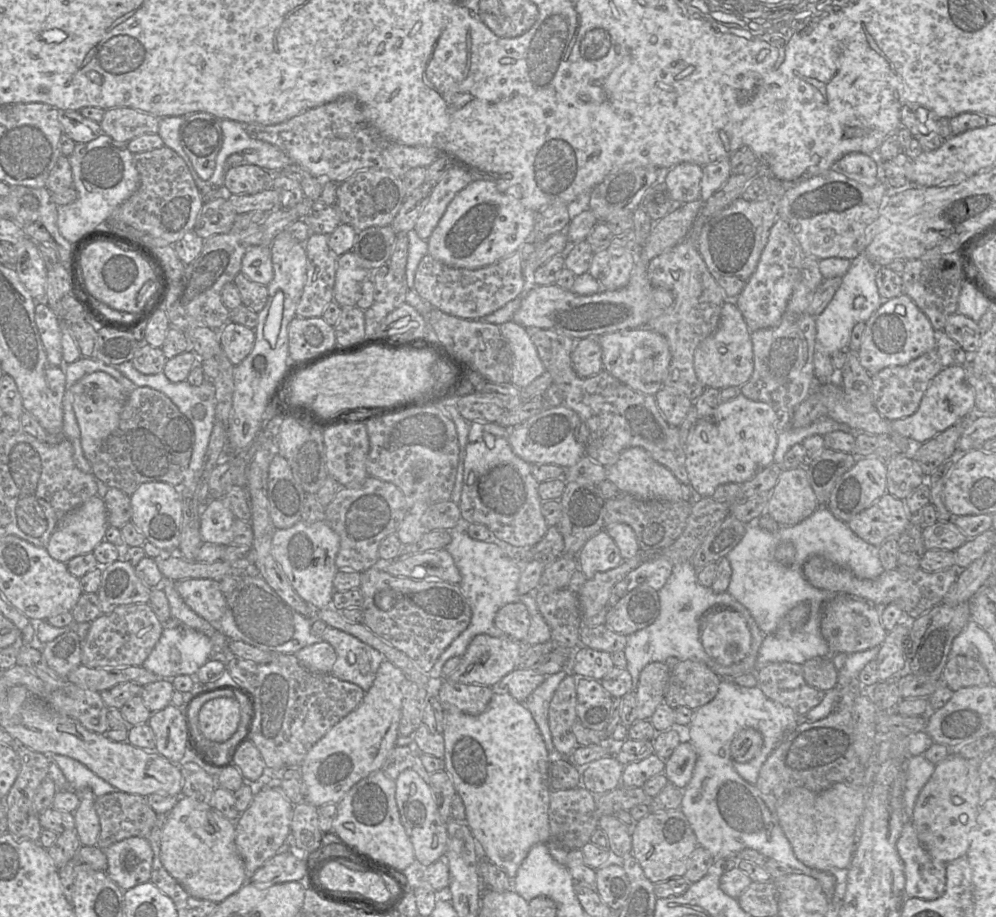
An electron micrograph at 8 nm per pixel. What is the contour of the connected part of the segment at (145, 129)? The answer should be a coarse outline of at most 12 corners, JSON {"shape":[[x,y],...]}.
{"shape":[[111,108],[103,134],[128,143],[157,133],[159,118],[133,108]]}

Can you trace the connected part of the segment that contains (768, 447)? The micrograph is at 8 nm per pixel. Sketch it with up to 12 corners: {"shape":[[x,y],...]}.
{"shape":[[741,393],[685,445],[693,489],[743,484],[773,463],[776,410]]}

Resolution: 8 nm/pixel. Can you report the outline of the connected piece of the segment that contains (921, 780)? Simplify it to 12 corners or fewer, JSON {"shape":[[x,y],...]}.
{"shape":[[924,755],[908,758],[904,808],[912,821],[917,797],[935,765]]}

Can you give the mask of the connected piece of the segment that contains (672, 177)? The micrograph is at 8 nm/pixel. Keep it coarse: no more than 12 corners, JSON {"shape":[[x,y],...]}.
{"shape":[[684,162],[664,171],[677,205],[700,198],[702,168]]}

